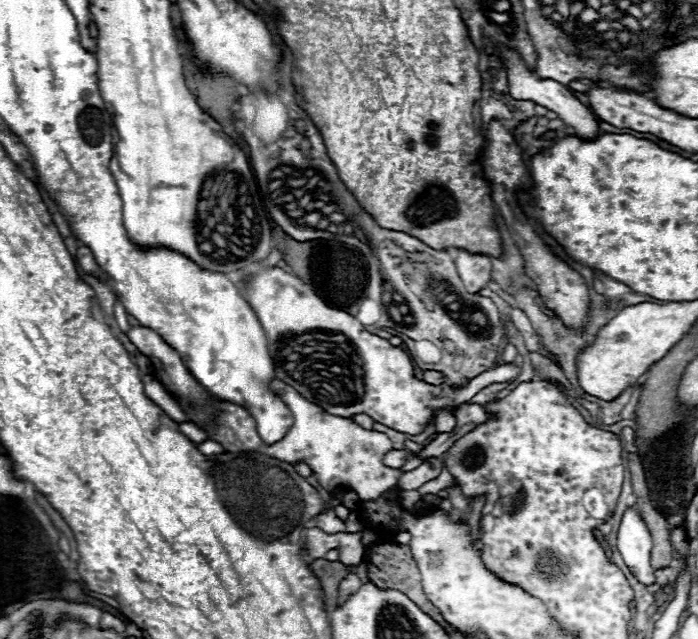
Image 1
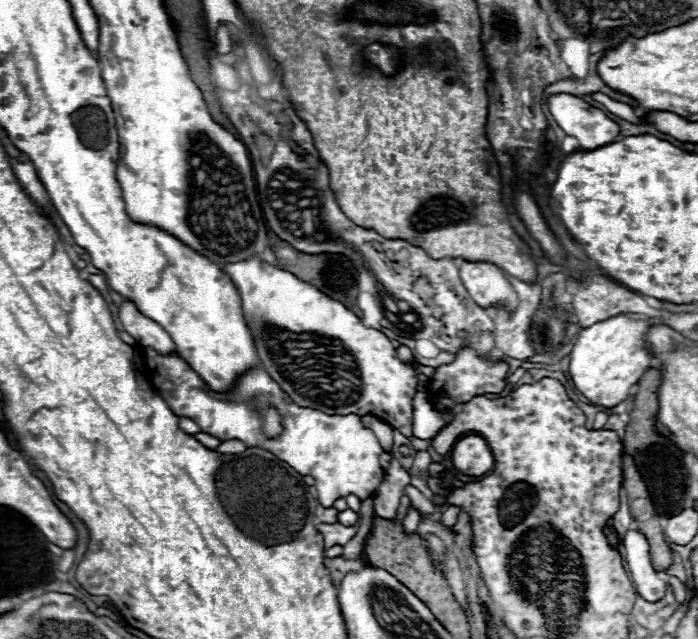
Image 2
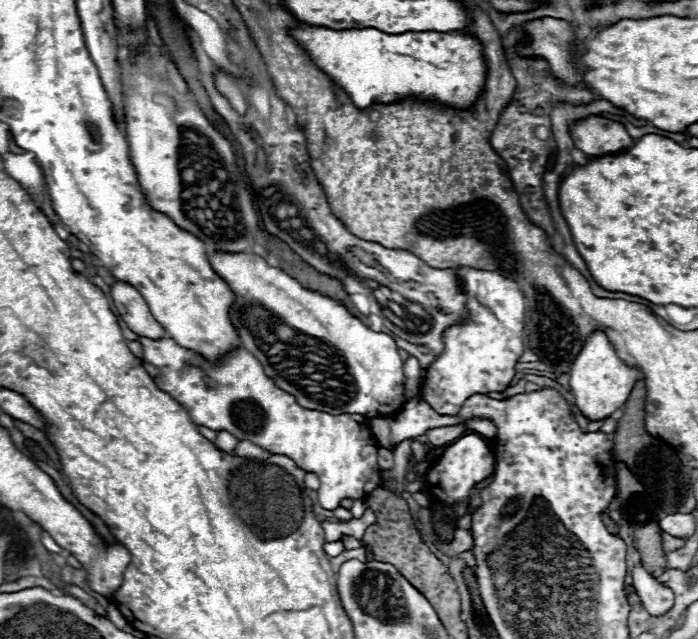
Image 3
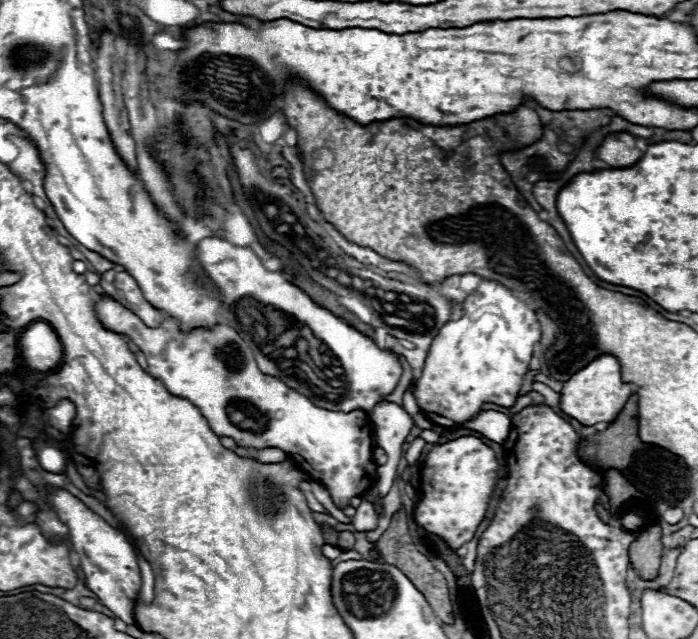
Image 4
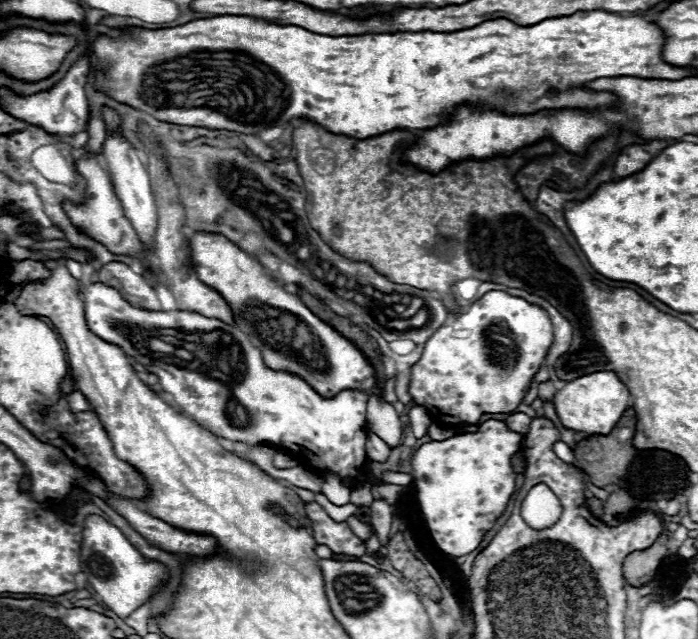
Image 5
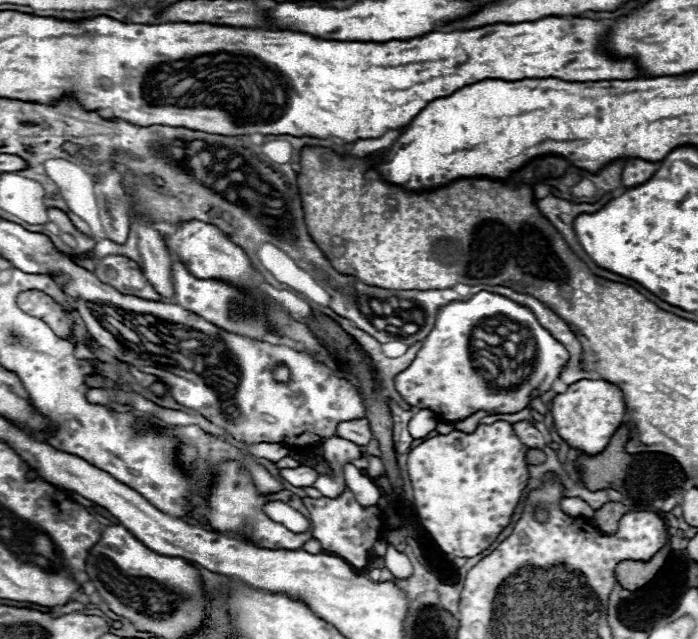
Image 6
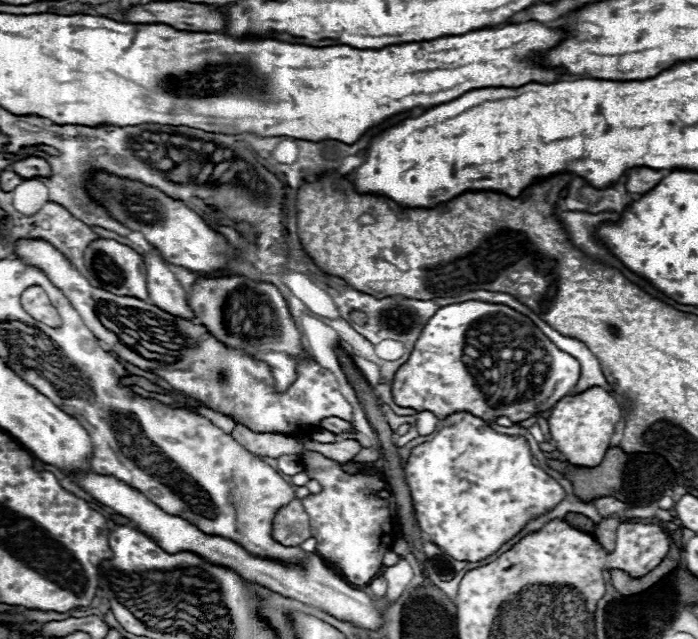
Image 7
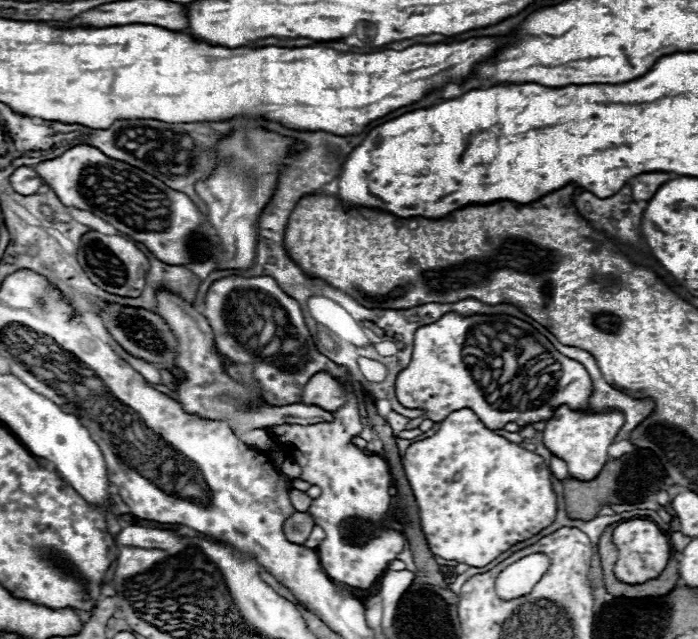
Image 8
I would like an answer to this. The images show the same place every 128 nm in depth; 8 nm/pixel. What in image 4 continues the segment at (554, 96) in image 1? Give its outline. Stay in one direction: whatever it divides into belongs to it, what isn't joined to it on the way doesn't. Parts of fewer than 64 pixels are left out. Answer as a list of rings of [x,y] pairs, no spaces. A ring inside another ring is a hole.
[[[626,132],[608,134],[602,144],[596,148],[596,158],[614,168],[632,166],[642,156],[642,150],[636,148],[636,138]]]

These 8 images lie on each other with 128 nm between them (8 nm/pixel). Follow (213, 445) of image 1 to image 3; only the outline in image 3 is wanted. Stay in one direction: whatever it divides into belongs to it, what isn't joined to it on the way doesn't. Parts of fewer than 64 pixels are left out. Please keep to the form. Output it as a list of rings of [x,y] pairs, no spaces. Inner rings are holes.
[[[240,440],[232,454],[234,454],[234,456],[246,456],[246,458],[268,458],[268,456],[270,456],[266,450],[258,448],[256,444],[252,444],[252,442],[248,442],[248,440]]]

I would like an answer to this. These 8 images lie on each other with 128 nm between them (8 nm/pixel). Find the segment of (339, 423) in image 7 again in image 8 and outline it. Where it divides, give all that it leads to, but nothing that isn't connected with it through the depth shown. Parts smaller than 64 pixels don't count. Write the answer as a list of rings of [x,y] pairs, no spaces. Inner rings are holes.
[[[162,288],[156,292],[158,300],[158,314],[170,324],[174,334],[180,340],[180,356],[178,366],[186,372],[188,380],[184,384],[178,384],[178,398],[186,412],[198,414],[200,418],[214,418],[214,420],[226,420],[232,430],[254,430],[254,428],[266,428],[266,426],[280,426],[280,424],[300,424],[310,426],[316,422],[332,422],[332,414],[318,408],[318,406],[304,406],[304,404],[288,404],[288,406],[270,406],[264,402],[262,410],[256,412],[240,412],[240,406],[244,408],[250,400],[250,390],[232,380],[222,366],[222,356],[218,354],[214,346],[214,332],[208,324],[208,320],[196,312],[194,306],[190,306],[186,300],[182,300],[178,294],[172,294],[170,290]]]

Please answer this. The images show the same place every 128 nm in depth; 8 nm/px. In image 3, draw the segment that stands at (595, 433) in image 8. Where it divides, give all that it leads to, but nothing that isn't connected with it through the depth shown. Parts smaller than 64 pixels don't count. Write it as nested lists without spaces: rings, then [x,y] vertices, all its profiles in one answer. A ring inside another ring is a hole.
[[[596,330],[586,338],[584,346],[580,348],[580,354],[570,366],[570,388],[572,388],[576,406],[580,408],[580,412],[588,416],[590,420],[600,420],[600,418],[610,416],[620,404],[628,400],[640,376],[642,376],[640,368],[626,366],[616,354],[608,336],[602,330]]]

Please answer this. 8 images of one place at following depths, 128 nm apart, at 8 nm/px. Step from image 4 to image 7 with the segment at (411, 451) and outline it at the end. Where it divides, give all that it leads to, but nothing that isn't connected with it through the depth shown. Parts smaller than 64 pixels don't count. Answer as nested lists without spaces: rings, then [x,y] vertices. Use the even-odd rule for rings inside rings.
[[[428,410],[416,414],[416,430],[418,430],[420,436],[428,436],[428,434],[432,434],[432,432],[436,430],[438,422],[440,422],[440,420],[438,420],[432,412],[428,412]]]

